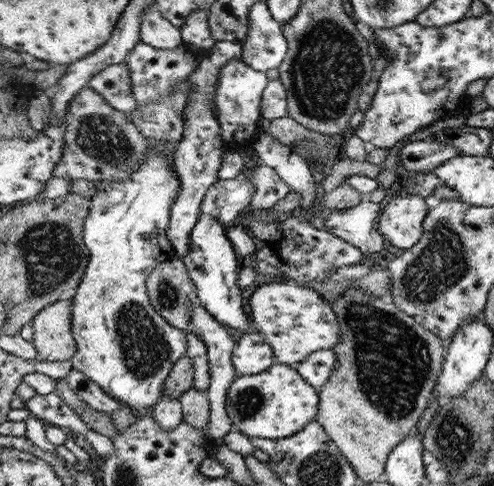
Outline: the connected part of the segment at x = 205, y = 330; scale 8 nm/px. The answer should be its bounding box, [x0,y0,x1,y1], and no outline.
[189,300,237,445]

